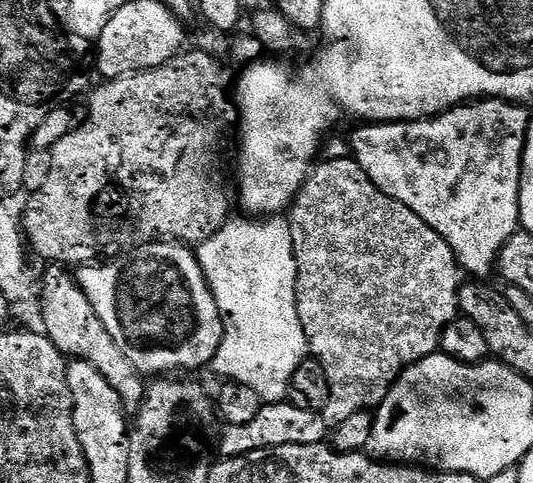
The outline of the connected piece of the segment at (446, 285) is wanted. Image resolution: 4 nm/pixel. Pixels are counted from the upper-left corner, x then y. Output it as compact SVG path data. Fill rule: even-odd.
M354 158L348 160L328 160L325 164L317 163L308 173L308 181L302 186L302 190L290 209L290 238L294 242L294 258L296 259L296 305L298 306L298 318L302 322L302 330L308 339L308 351L311 359L322 362L322 370L326 370L326 378L330 381L330 402L324 407L324 421L330 426L341 424L345 418L351 418L353 414L366 412L379 408L380 404L390 394L396 380L404 370L416 364L419 360L425 360L428 356L437 355L442 338L442 330L450 326L450 322L456 319L460 312L460 286L462 283L462 269L456 260L452 248L410 206L390 198L362 170L362 166Z

